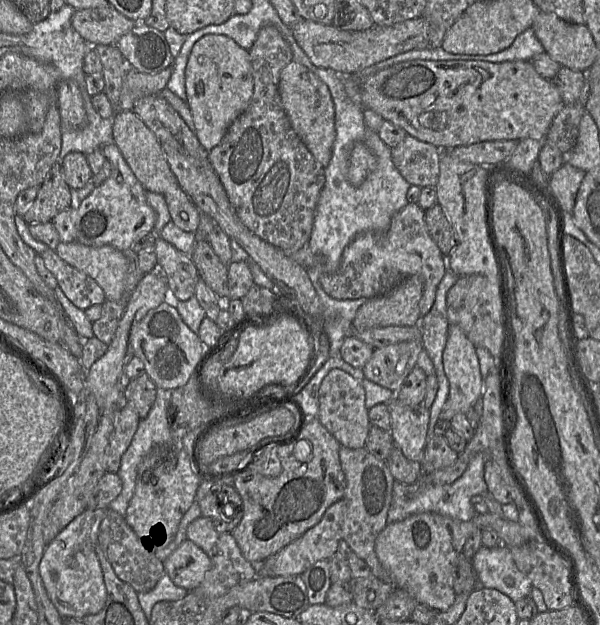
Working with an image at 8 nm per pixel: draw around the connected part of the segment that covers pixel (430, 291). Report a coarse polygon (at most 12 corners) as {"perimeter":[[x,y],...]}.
{"perimeter":[[408,203],[382,236],[361,234],[319,284],[336,299],[424,278],[431,310],[447,271],[425,210]]}

